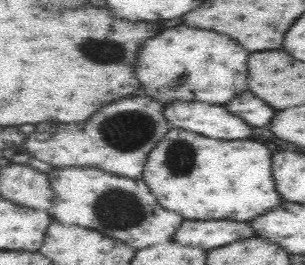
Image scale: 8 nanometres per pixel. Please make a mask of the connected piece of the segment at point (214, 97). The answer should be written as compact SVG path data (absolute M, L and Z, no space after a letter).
M178 25L178 27L158 33L156 37L147 39L143 43L142 49L138 51L134 74L138 77L136 80L140 81L140 87L142 87L138 91L152 97L152 100L164 105L175 101L195 101L220 106L246 89L246 57L248 57L248 53L246 53L246 49L242 49L236 41L232 41L226 35Z

